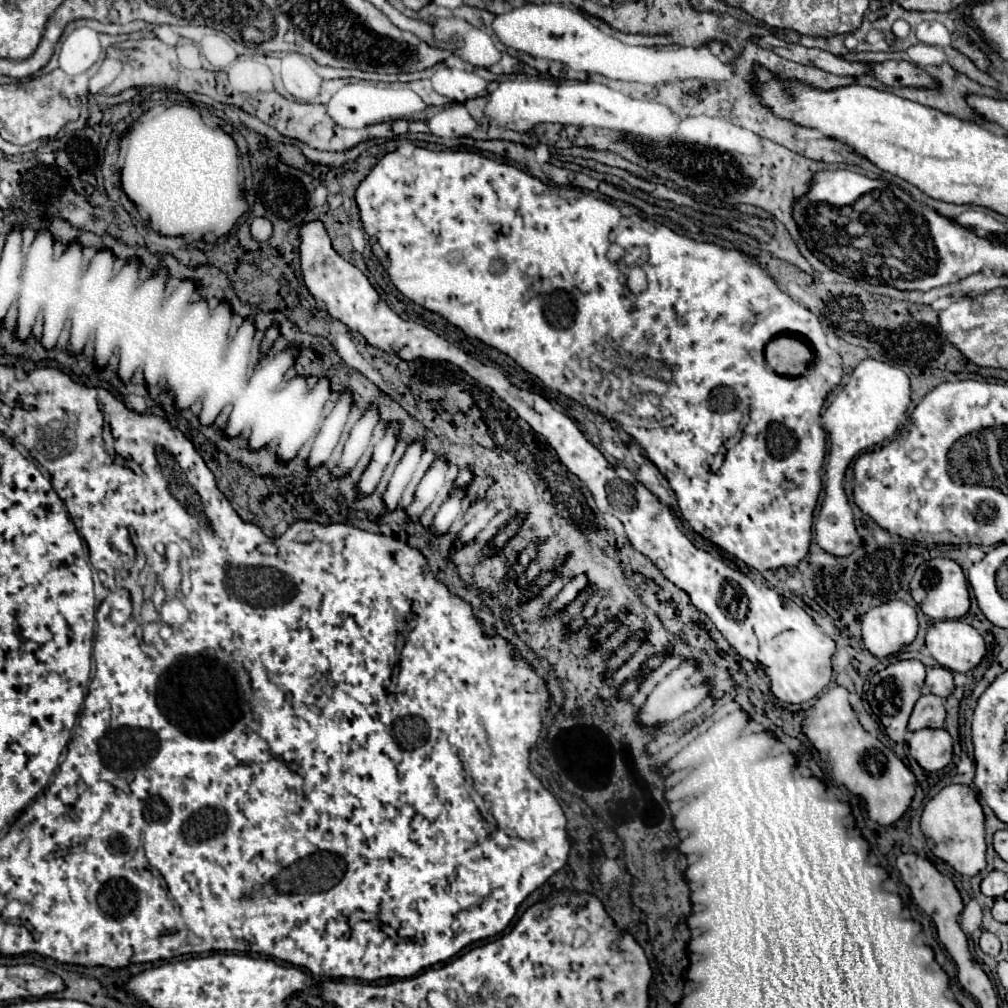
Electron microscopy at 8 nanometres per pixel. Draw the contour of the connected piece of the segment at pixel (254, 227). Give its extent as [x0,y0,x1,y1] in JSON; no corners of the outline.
[251,217,273,241]

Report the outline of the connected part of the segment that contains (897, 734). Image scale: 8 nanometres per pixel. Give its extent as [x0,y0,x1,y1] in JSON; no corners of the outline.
[867,661,925,743]

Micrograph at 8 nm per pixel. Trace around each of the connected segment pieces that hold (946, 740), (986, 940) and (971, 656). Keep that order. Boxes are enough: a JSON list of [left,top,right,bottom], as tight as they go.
[[909,729,953,771],[979,931,1001,957],[925,621,987,673]]

